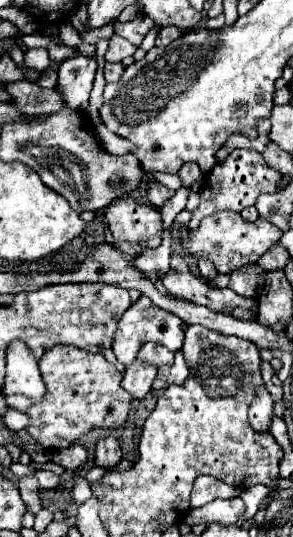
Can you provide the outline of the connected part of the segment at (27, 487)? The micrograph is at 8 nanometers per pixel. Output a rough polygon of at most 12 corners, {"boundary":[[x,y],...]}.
{"boundary":[[23,477],[18,487],[27,509],[42,509],[37,493],[38,480]]}

